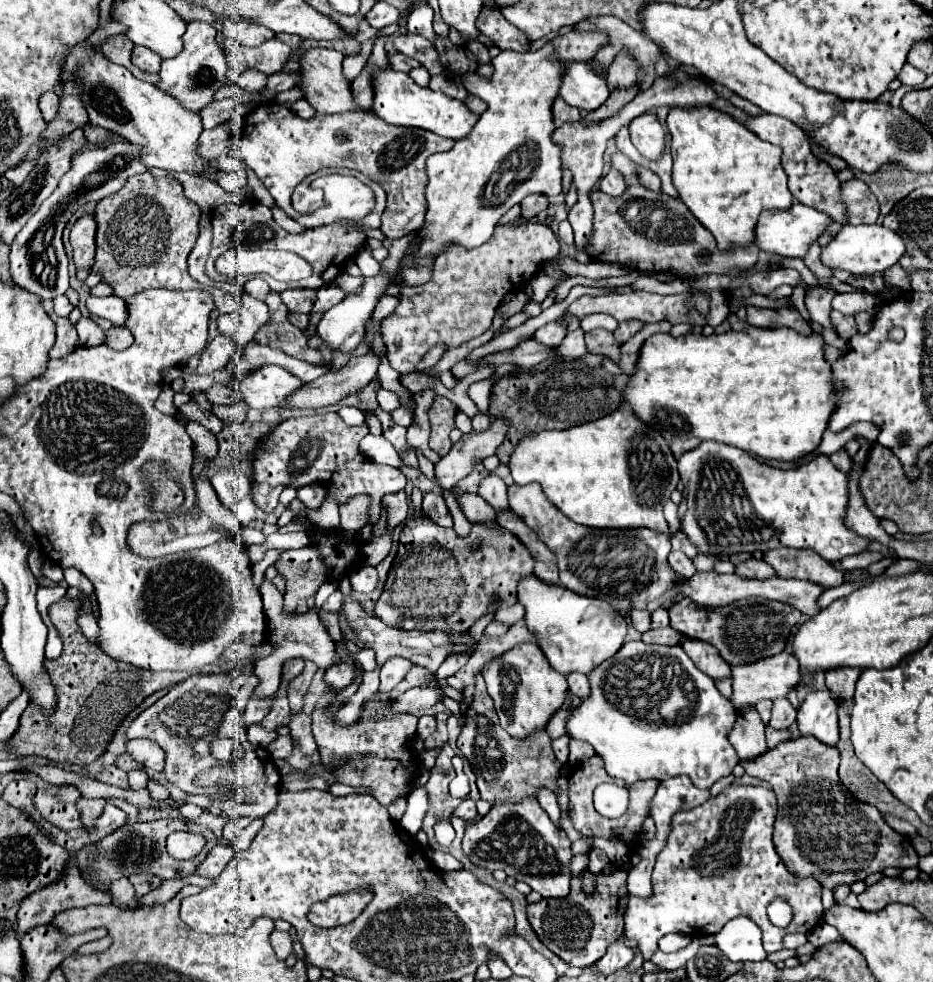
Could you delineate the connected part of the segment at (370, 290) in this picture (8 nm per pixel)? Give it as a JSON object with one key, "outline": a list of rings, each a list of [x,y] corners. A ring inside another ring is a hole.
{"outline":[[[378,275],[378,277],[374,277],[374,279],[366,279],[366,283],[364,283],[364,287],[362,287],[360,293],[356,293],[356,295],[350,293],[342,303],[334,305],[332,309],[328,309],[328,311],[324,313],[322,321],[318,323],[318,335],[320,335],[332,349],[336,349],[336,351],[342,351],[342,353],[354,351],[356,345],[364,339],[366,323],[370,321],[370,315],[372,315],[374,307],[378,305],[380,297],[386,293],[386,289],[388,289],[392,283],[398,285],[396,275],[392,275],[390,279],[386,279],[384,275]],[[372,283],[378,283],[378,289],[376,289]]]}

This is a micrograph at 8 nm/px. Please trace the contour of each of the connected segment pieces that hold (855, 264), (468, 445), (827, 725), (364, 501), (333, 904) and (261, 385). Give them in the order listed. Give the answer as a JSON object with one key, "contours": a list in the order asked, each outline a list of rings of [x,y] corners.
{"contours":[[[[846,225],[832,239],[832,243],[822,249],[822,261],[828,267],[846,269],[848,273],[872,275],[896,265],[904,253],[906,245],[902,243],[902,237],[898,237],[894,231],[888,231],[884,225]]],[[[500,417],[490,425],[488,431],[484,433],[468,433],[462,435],[462,439],[450,449],[446,457],[442,457],[434,465],[434,475],[438,481],[438,487],[450,489],[454,487],[460,479],[464,479],[476,463],[480,463],[484,457],[494,455],[498,445],[504,441],[508,423]]],[[[810,691],[798,709],[802,735],[814,735],[826,745],[838,743],[838,705],[842,701],[832,691]]],[[[366,495],[352,497],[346,505],[340,505],[340,527],[344,533],[358,533],[366,525],[366,513],[370,507],[370,499]]],[[[364,887],[360,891],[348,891],[342,895],[334,895],[326,901],[316,903],[314,907],[310,907],[308,919],[310,919],[310,923],[314,923],[316,927],[322,927],[322,929],[348,925],[364,911],[364,907],[370,903],[372,895],[374,893],[370,891],[370,887]]],[[[268,365],[242,379],[242,395],[252,409],[268,411],[284,407],[288,397],[292,397],[302,385],[304,381],[290,375],[286,369]]]]}

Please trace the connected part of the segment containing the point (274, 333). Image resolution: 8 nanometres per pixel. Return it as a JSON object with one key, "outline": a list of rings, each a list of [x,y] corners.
{"outline":[[[270,291],[266,295],[266,305],[270,309],[270,321],[256,333],[258,343],[278,347],[284,353],[288,353],[290,357],[302,359],[306,363],[330,365],[330,363],[324,361],[324,357],[322,357],[322,353],[318,349],[308,347],[306,335],[286,319],[288,307],[282,303],[280,293]]]}

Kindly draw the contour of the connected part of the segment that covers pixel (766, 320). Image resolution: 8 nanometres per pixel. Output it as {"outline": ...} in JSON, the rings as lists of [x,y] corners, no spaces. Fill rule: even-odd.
{"outline":[[[748,307],[748,323],[762,329],[778,329],[778,327],[790,327],[802,335],[810,335],[810,325],[800,317],[800,313],[792,307],[778,307],[778,309],[758,309]]]}

